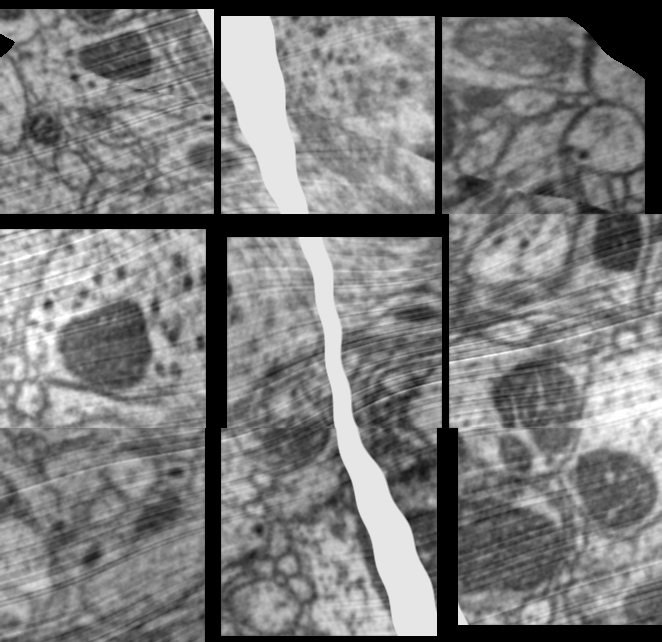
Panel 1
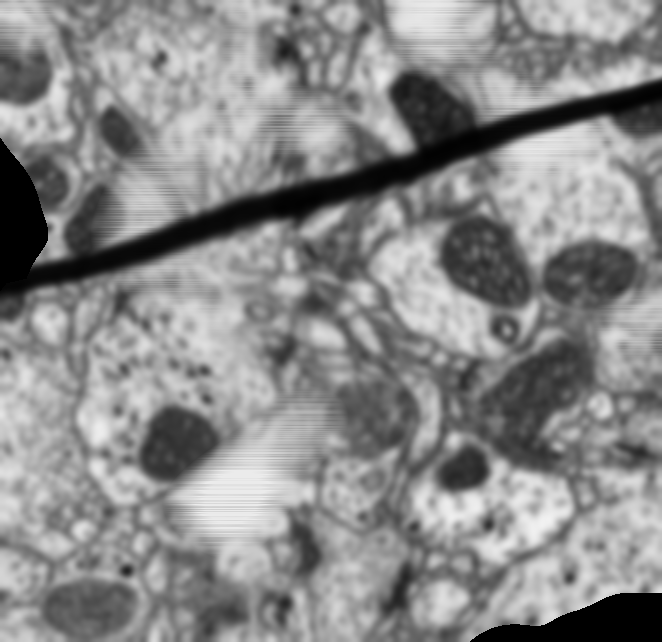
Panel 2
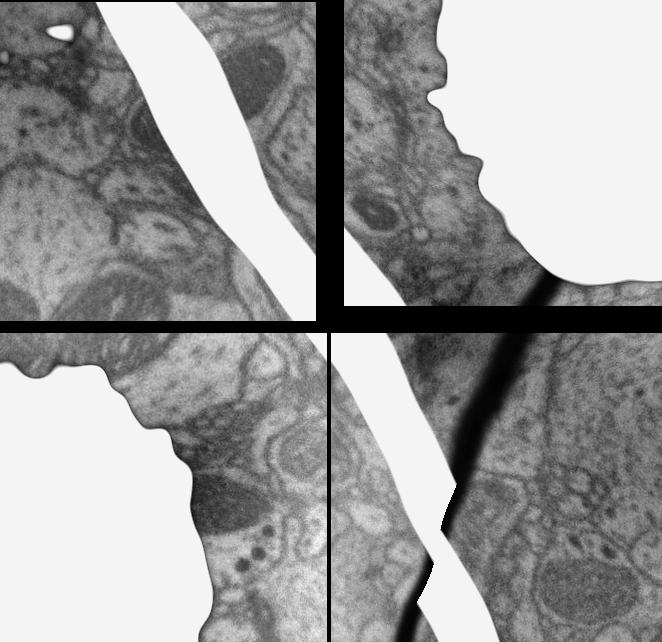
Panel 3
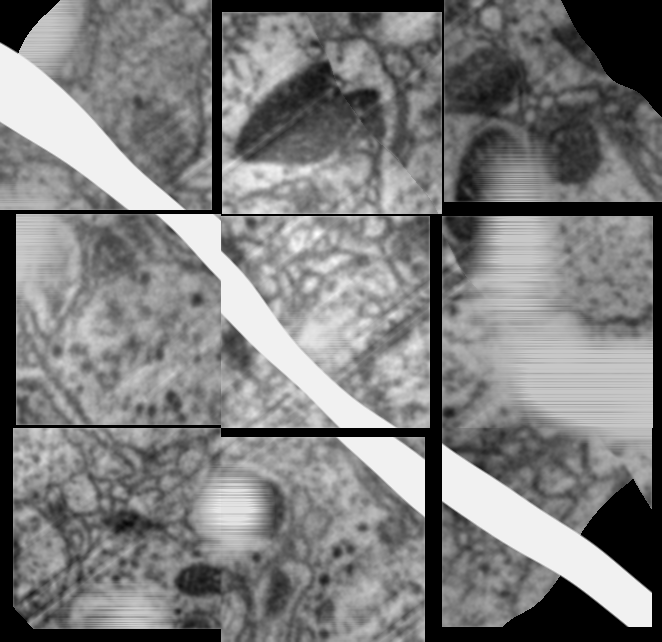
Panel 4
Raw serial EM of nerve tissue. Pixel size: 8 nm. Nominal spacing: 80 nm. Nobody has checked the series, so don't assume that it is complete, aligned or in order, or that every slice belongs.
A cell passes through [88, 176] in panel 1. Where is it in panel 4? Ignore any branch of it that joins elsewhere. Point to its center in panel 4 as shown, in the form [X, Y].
[80, 497]

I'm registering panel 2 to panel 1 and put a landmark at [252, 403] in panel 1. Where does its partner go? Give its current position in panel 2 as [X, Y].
[281, 388]

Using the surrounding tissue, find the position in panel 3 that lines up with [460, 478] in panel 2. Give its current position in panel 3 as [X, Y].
[210, 515]

